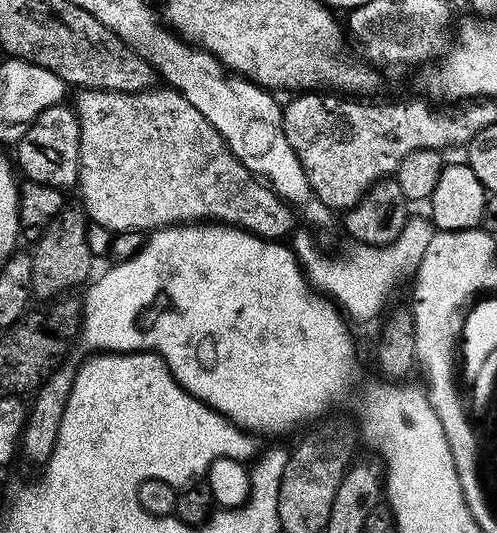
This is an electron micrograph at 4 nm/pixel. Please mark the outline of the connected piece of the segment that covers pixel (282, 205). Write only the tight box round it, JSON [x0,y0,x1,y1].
[73,88,297,240]

